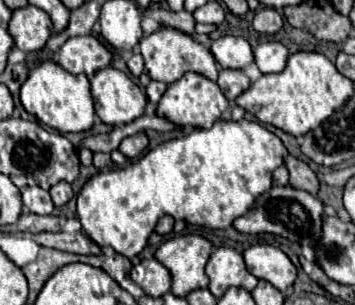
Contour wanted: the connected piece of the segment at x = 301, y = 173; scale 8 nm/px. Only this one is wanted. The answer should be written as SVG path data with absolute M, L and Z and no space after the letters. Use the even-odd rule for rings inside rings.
M287 156L285 158L285 166L289 170L289 184L293 188L301 188L301 190L307 190L309 194L317 194L319 190L319 180L315 176L315 172L301 160L293 158L293 156Z

